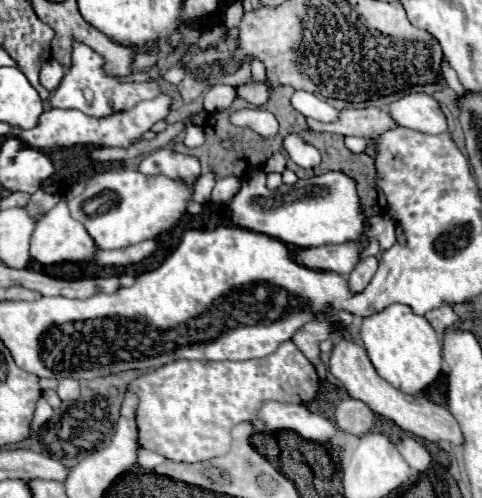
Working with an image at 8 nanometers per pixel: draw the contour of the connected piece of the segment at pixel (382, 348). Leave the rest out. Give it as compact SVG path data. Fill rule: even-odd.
M391 304L383 312L363 318L361 342L379 376L409 396L419 396L437 380L441 372L443 346L439 336L423 316L415 316L411 308L403 304Z

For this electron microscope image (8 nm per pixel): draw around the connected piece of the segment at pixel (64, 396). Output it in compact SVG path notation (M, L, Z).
M63 378L59 380L57 394L61 400L77 400L79 398L79 382L73 378Z

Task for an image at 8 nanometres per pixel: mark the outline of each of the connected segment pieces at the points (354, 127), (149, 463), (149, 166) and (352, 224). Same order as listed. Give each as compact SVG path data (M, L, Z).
M347 106L339 110L339 118L331 124L323 124L319 120L307 118L307 124L317 132L335 132L343 136L377 136L387 128L395 128L393 118L379 108L355 108Z
M141 450L139 452L139 460L137 460L145 470L153 470L155 466L159 466L159 464L163 464L165 462L165 458L161 456L161 454L157 454L157 452L151 452L151 450Z
M165 148L165 150L157 150L149 156L145 156L139 164L139 172L147 174L147 176L163 174L171 180L181 180L191 186L199 178L201 168L199 168L199 160L195 160L193 156L177 154L177 152Z
M255 170L243 178L241 190L229 208L237 226L267 234L299 248L377 240L381 250L387 250L395 244L393 220L387 216L367 216L357 196L357 182L343 172L325 172L299 180L293 186L283 184L277 190L267 190L263 172Z

